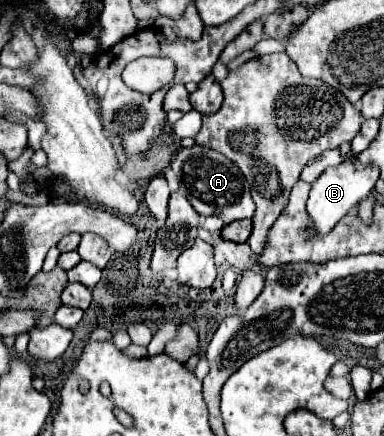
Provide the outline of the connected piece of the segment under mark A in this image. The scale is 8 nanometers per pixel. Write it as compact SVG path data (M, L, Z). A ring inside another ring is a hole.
M194 144L192 148L182 148L174 156L170 168L176 174L188 202L194 206L198 214L220 216L226 224L242 218L252 218L254 202L250 196L250 186L246 178L242 178L238 166L234 166L234 162L230 162L226 156L218 154L216 150L210 150L208 146Z

